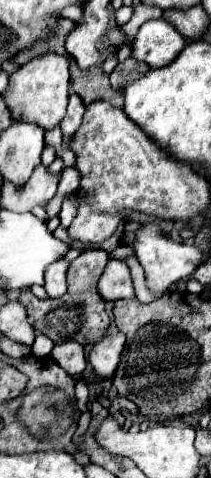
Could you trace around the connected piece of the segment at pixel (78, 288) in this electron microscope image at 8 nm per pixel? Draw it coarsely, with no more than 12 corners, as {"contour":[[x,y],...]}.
{"contour":[[105,250],[83,252],[67,270],[67,292],[17,300],[33,328],[55,344],[87,346],[107,334],[97,280]]}

